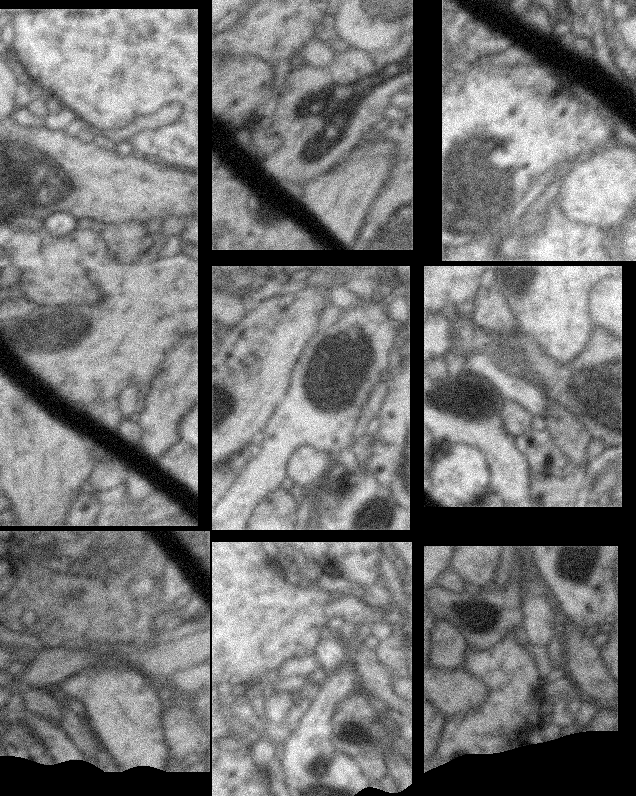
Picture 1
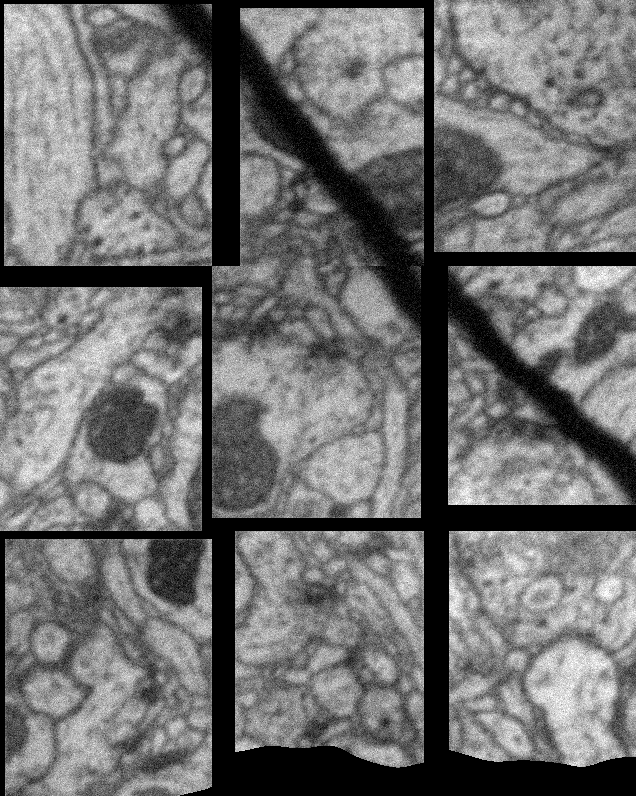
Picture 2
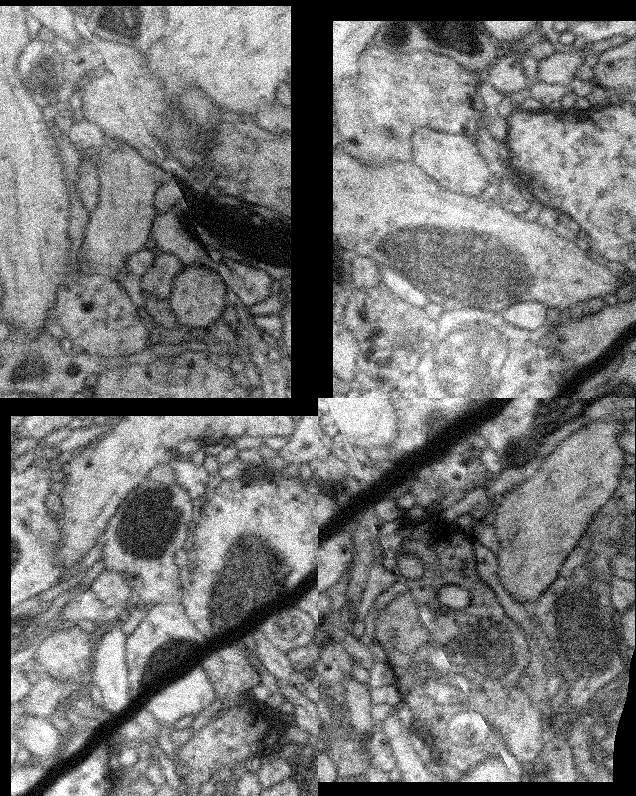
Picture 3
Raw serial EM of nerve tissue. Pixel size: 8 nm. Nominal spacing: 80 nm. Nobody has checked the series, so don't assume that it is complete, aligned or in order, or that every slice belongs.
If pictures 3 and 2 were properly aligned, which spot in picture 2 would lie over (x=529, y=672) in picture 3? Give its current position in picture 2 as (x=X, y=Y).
(x=629, y=557)

